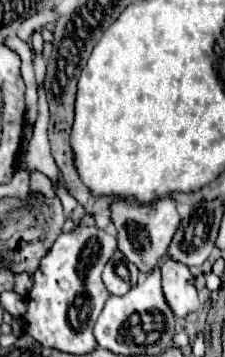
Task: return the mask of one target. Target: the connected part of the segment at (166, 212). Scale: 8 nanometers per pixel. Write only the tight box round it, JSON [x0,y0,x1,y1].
[110,197,180,273]

